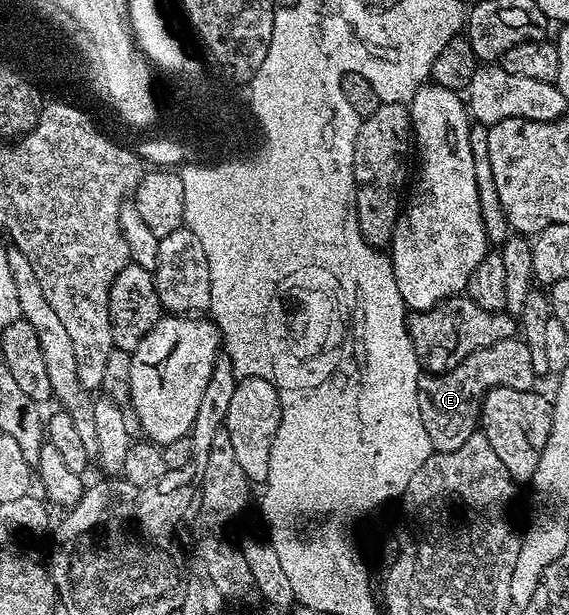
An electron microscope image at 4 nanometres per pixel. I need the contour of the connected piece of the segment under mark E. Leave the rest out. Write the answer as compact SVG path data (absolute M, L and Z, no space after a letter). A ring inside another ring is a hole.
M522 337L497 341L497 345L489 345L485 349L477 349L477 353L469 353L465 361L461 361L451 371L423 373L419 377L419 408L421 421L425 421L425 433L429 433L429 441L435 451L452 451L461 449L471 435L476 434L480 426L480 411L483 399L490 390L498 386L508 389L530 391L536 386L537 376L533 369L533 357L529 354L529 345Z

